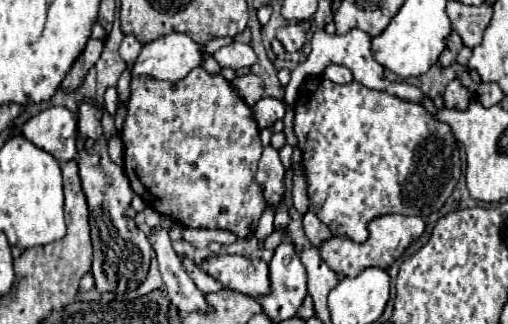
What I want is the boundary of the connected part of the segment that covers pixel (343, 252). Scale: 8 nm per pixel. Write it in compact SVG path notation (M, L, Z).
M384 215L384 217L376 217L368 223L368 233L370 235L364 243L354 243L346 237L330 237L320 243L320 247L318 247L320 257L326 261L326 265L332 271L342 273L346 277L356 277L368 267L388 269L392 265L392 261L396 261L404 253L404 249L424 233L424 221L420 217Z

